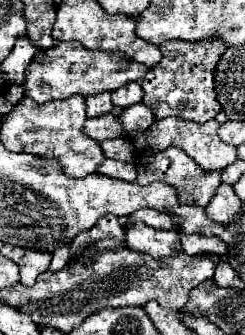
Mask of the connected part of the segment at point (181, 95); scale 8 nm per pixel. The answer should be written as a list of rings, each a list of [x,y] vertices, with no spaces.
[[[168,40],[162,44],[162,60],[150,72],[146,72],[142,80],[144,104],[154,110],[156,120],[166,116],[180,116],[194,122],[208,122],[220,112],[220,102],[216,100],[216,84],[214,84],[214,66],[228,50],[222,40],[202,40],[202,44],[194,44],[188,40]]]

